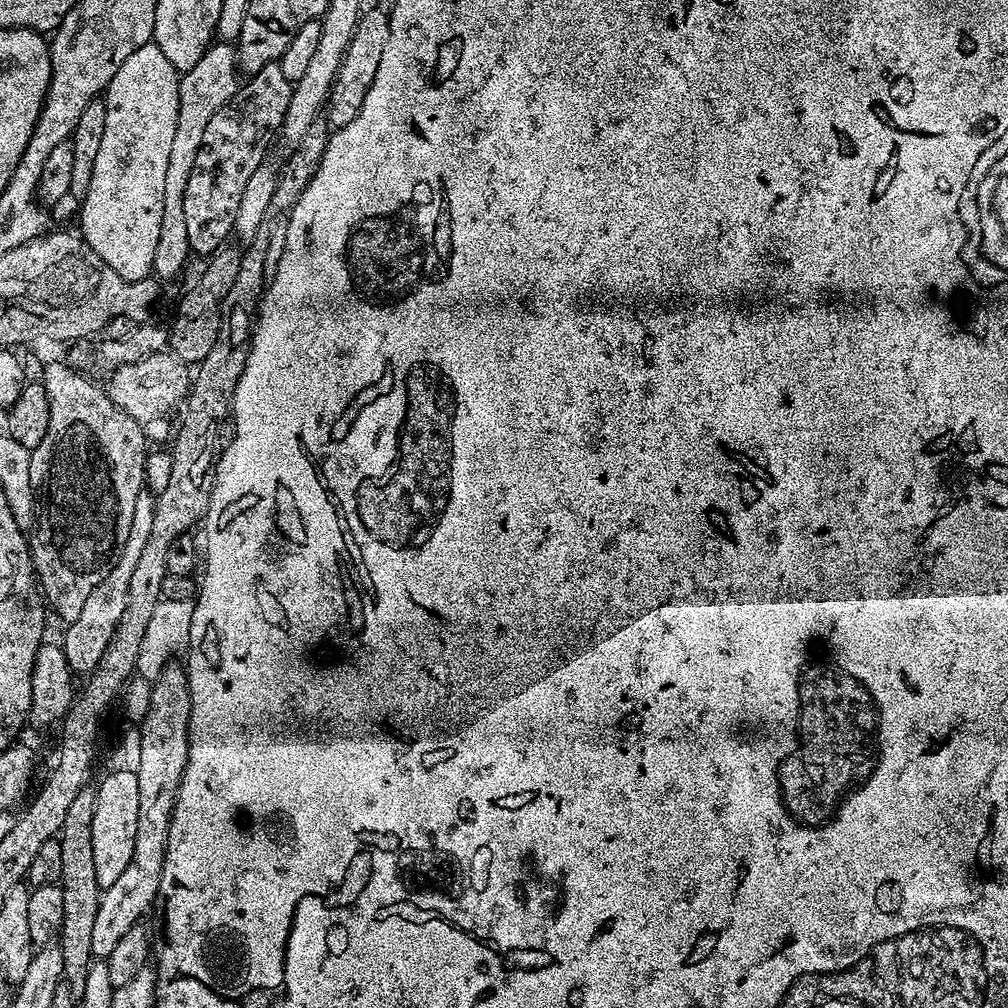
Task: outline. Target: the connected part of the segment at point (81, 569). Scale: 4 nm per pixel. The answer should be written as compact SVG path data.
M48 364L44 368L44 377L42 377L44 388L48 391L50 398L50 426L52 431L42 438L42 442L37 448L31 449L32 462L30 474L32 475L35 487L44 495L44 505L40 508L40 521L36 524L36 537L33 535L30 540L32 549L32 566L36 569L39 587L46 597L47 603L64 619L64 622L70 622L82 614L82 606L86 606L86 598L90 598L92 592L97 591L100 583L111 574L116 568L116 563L120 560L120 555L124 552L124 547L128 544L128 539L132 536L132 527L136 524L136 508L132 505L132 500L136 500L146 488L144 479L144 461L150 451L150 445L144 441L145 425L133 418L126 410L119 408L118 405L109 396L109 393L98 385L91 384L80 372L75 372L68 364Z

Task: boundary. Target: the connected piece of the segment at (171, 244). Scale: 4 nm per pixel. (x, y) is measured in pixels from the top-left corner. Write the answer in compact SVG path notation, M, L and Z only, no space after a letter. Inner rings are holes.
M228 42L213 43L206 55L186 72L186 91L180 102L180 118L174 138L174 150L170 152L170 166L166 170L164 221L154 269L157 277L174 275L187 262L188 252L193 251L192 240L188 236L188 222L184 217L184 191L188 186L192 167L196 165L196 155L200 153L200 148L204 144L206 126L210 122L210 118L214 118L214 114L218 114L218 110L222 110L236 97L238 56L237 53L236 56L232 53L232 48L233 45Z

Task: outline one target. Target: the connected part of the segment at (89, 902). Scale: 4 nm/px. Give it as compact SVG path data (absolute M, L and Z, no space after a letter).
M91 787L82 789L78 798L70 805L66 814L64 829L58 837L62 846L62 904L64 906L64 922L60 927L58 944L64 959L64 980L70 988L70 996L79 1002L84 989L86 970L92 965L92 943L94 942L94 918L98 914L98 906L102 889L98 882L98 873L94 868L94 838L92 823L96 809L96 792Z

